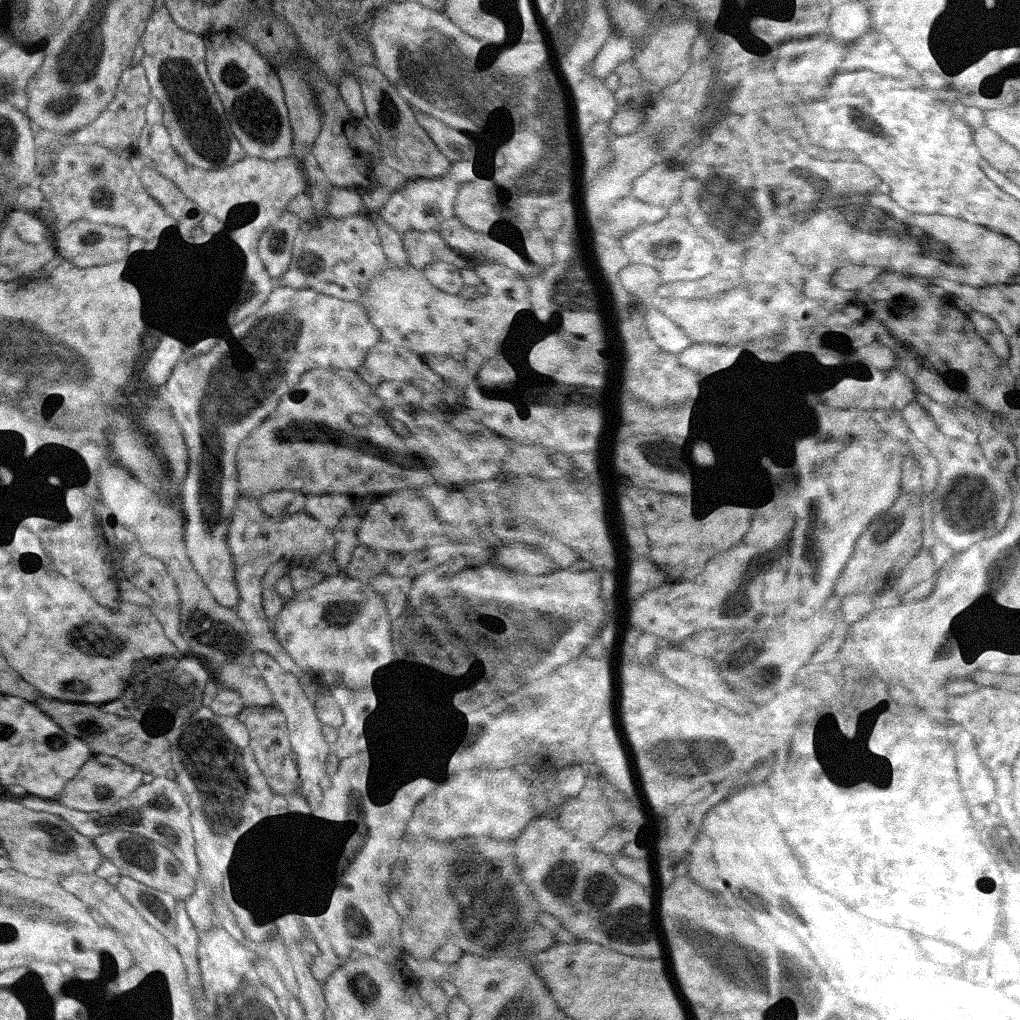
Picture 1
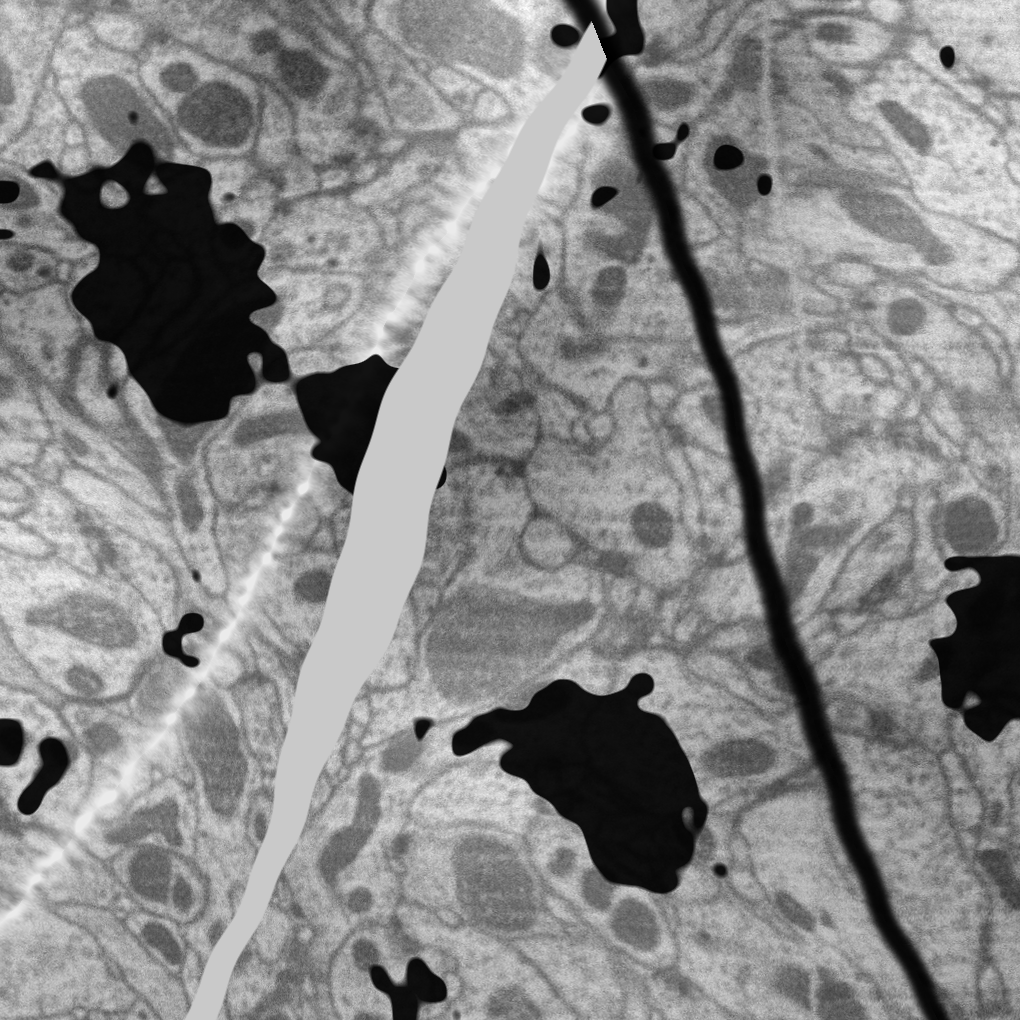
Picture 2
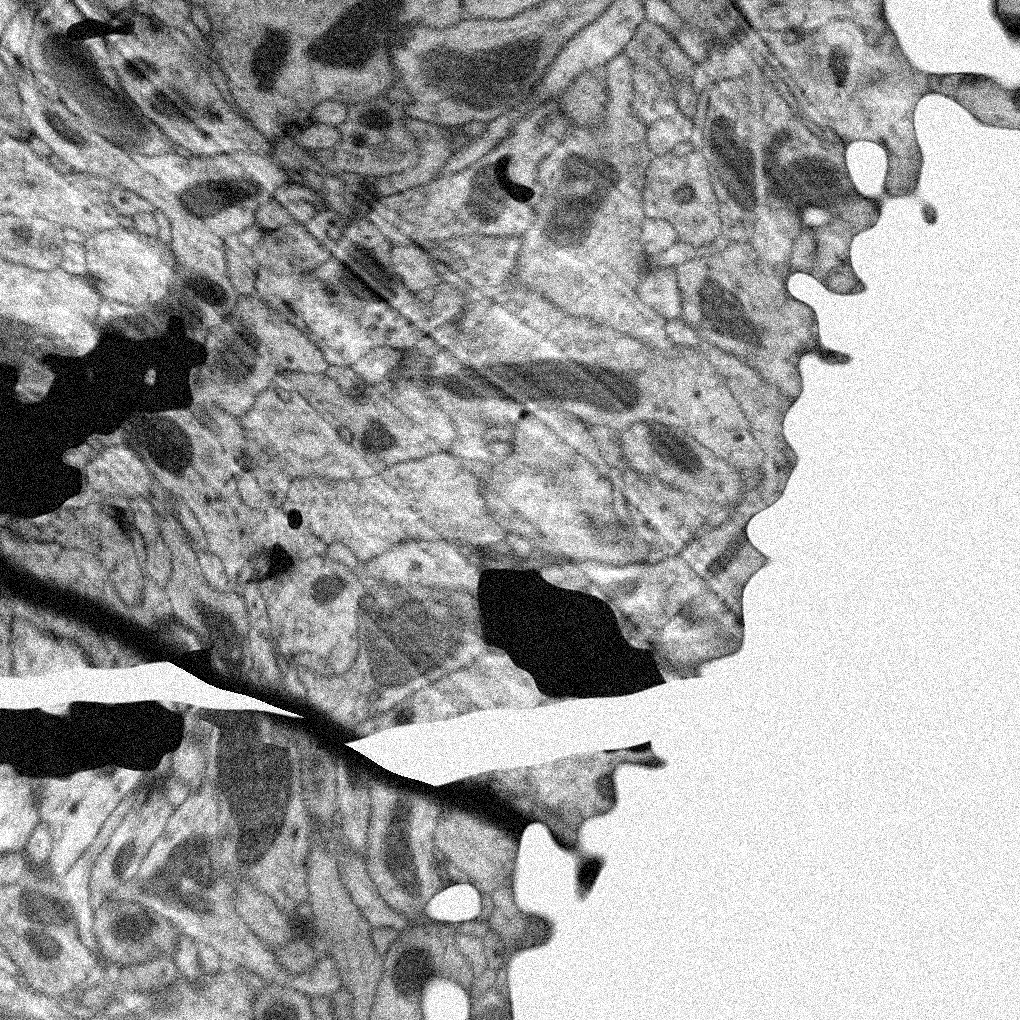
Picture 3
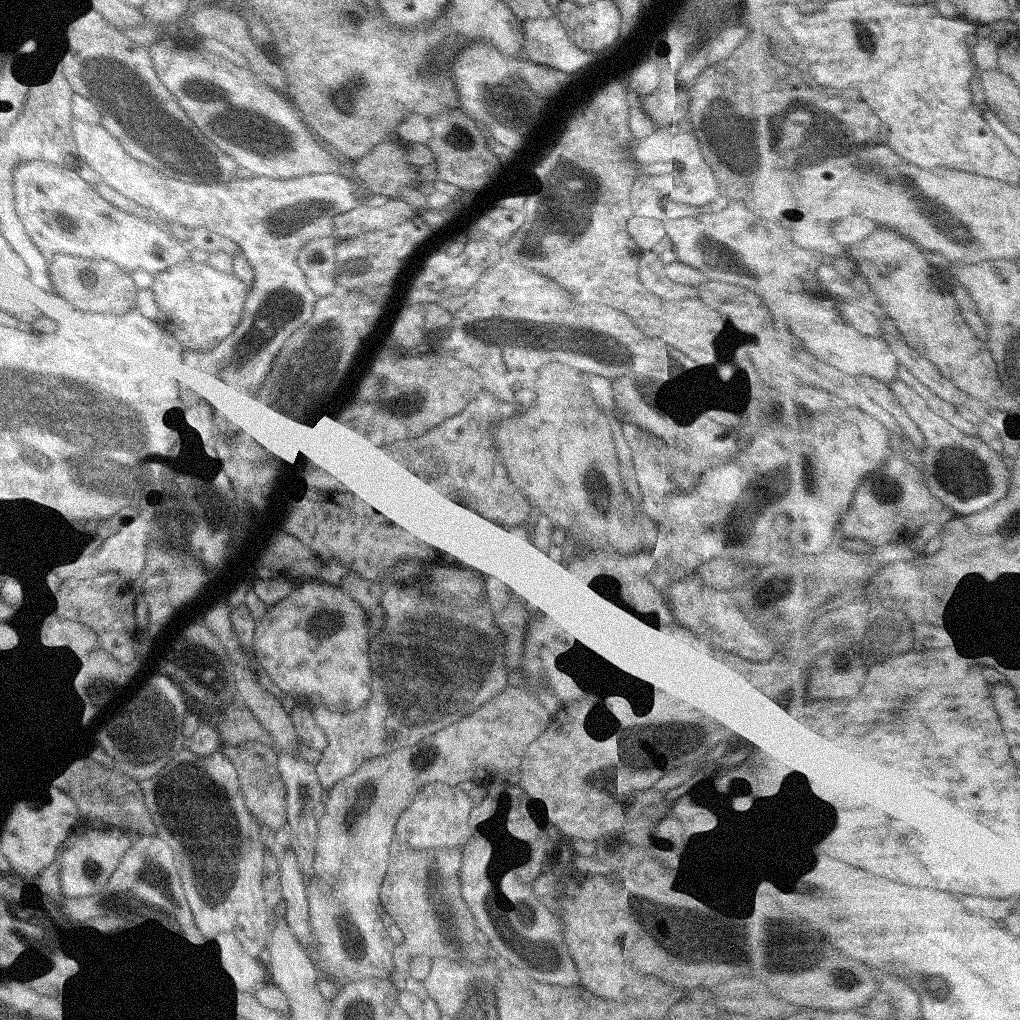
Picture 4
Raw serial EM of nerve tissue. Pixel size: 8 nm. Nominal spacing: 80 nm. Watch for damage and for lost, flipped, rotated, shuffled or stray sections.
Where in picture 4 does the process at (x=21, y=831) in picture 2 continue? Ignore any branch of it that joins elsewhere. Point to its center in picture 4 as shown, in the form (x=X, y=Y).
(x=148, y=889)

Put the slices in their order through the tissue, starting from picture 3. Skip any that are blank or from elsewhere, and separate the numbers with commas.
3, 4, 1, 2

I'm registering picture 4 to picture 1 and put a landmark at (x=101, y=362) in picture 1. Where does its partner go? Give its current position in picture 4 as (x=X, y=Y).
(x=149, y=419)

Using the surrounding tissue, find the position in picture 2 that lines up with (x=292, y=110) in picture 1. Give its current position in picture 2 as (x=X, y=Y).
(x=262, y=99)

